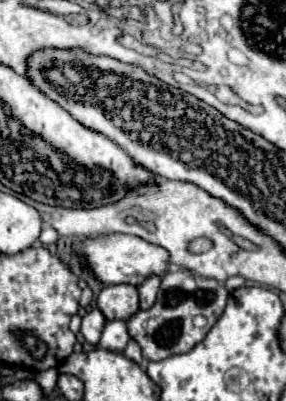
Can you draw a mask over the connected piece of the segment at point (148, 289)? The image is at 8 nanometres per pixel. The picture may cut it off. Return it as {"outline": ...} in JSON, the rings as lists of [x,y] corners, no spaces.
{"outline":[[[146,279],[146,283],[142,283],[142,287],[138,287],[140,291],[140,309],[150,309],[156,301],[158,295],[158,287],[160,287],[160,279]]]}

